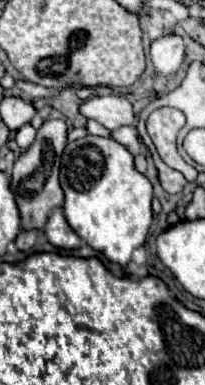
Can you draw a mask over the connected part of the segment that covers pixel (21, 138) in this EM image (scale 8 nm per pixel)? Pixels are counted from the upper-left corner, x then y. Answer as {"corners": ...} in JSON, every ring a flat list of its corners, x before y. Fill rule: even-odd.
{"corners":[[30,123,22,125,22,127,16,131,16,143,20,145,22,151,30,147,30,143,34,141,34,135,36,135,36,129,34,129]]}

